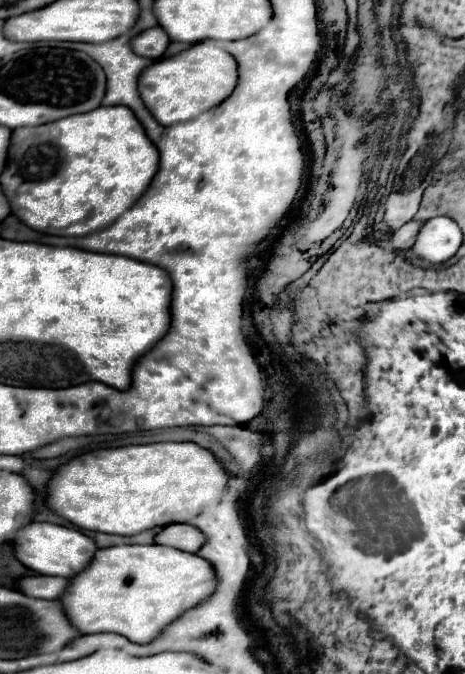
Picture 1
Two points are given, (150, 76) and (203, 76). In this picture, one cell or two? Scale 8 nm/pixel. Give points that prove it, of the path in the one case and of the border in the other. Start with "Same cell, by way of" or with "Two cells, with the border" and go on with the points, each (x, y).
Same cell, by way of (178, 85)

